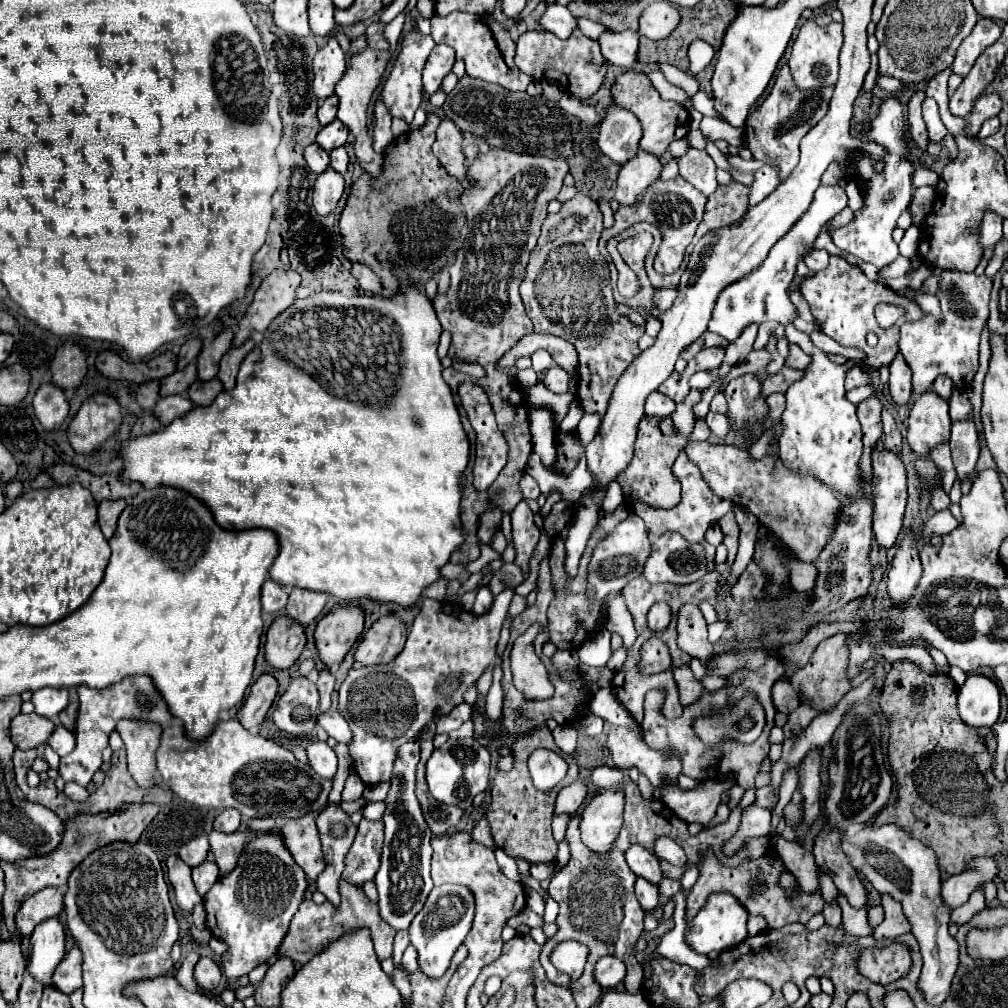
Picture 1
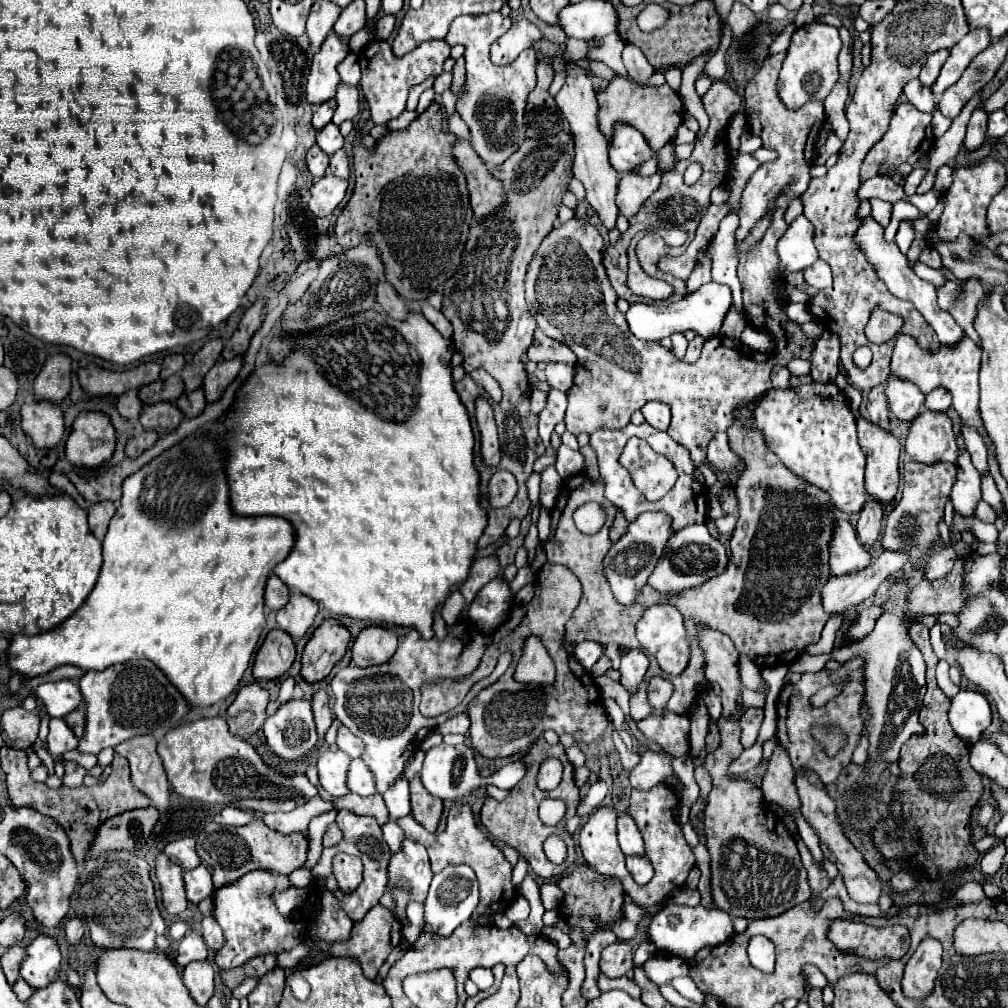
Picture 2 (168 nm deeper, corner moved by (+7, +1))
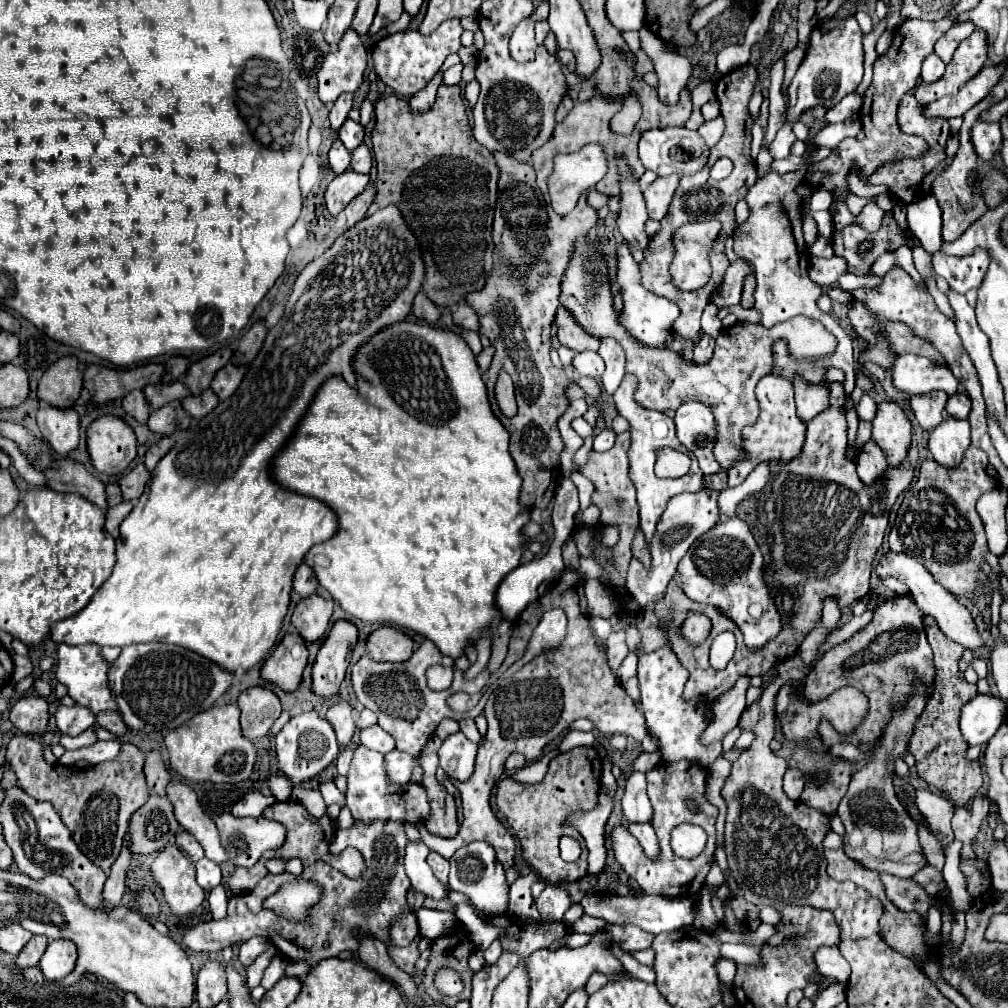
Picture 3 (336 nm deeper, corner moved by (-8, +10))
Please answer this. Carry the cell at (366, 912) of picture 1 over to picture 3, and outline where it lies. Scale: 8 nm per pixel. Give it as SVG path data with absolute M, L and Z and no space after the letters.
M410 910L404 912L404 916L396 922L392 922L392 930L390 930L390 936L392 936L392 942L398 944L398 946L408 946L412 942L412 938L418 934L418 924L415 913Z

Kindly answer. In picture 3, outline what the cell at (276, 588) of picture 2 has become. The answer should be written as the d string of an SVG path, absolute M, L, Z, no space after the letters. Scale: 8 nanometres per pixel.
M300 564L294 576L294 590L300 592L302 596L310 596L318 590L318 580L316 574L312 572L312 568L308 568L308 564Z

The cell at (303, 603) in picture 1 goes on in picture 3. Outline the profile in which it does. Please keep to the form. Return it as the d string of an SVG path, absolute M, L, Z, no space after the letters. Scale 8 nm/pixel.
M312 594L308 598L302 598L292 614L292 624L310 646L312 642L320 640L330 624L330 616L334 612L334 602L324 600L320 594Z

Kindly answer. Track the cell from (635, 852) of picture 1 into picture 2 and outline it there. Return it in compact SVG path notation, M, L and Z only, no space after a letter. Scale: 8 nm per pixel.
M619 813L619 819L617 819L617 837L619 837L621 851L627 857L645 857L641 833L639 833L635 821L631 817L627 817L625 813Z

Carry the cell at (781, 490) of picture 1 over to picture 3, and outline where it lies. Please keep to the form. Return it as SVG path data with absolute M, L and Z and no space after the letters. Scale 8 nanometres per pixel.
M888 552L888 554L880 556L880 560L878 560L876 566L874 566L874 572L876 572L880 578L892 576L892 578L898 578L900 582L908 584L910 592L912 592L914 598L916 598L918 608L920 608L924 614L934 616L936 622L938 622L938 626L940 626L940 630L942 630L948 638L952 638L954 642L964 644L968 650L976 650L976 648L980 648L980 646L984 644L982 638L980 638L980 634L976 632L974 620L972 620L970 612L966 610L966 606L962 606L962 604L956 600L956 596L952 596L946 588L942 588L936 580L932 580L932 574L930 574L918 560L914 560L914 558L910 558L910 556L904 556L904 554Z

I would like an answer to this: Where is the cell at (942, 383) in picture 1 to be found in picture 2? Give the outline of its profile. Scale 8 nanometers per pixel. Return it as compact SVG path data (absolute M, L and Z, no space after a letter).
M943 387L933 389L927 397L925 397L925 407L931 411L947 411L951 407L951 397L949 391Z

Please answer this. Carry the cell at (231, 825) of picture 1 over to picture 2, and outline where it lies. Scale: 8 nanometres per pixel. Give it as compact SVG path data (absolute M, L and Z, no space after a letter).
M225 807L219 815L215 815L217 825L225 825L225 827L245 825L245 823L249 823L253 819L255 819L255 815L251 811L241 811L241 809L235 809L235 807Z

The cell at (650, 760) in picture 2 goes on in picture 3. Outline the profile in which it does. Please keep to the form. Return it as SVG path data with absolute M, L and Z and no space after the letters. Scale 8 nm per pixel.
M740 676L734 688L714 702L714 724L708 726L704 734L706 742L724 738L738 724L740 714L744 712L748 688L750 688L750 676Z

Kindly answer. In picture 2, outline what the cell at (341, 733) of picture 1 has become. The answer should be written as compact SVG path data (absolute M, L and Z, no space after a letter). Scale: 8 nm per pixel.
M341 725L337 729L337 747L345 753L349 753L353 759L359 757L363 753L363 743L359 737L355 737L349 729L345 729L345 725Z

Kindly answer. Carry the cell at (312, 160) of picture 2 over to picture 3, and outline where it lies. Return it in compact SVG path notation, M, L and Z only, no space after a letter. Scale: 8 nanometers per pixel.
M336 140L336 142L332 144L332 148L330 148L330 154L328 154L328 158L330 158L330 168L332 168L336 174L346 172L346 170L350 168L350 158L352 158L350 154L352 154L352 152L346 150L340 140Z

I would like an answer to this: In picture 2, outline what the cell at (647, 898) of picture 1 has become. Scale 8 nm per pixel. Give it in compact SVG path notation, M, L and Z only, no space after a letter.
M627 857L627 869L637 885L647 885L653 877L653 867L647 857Z

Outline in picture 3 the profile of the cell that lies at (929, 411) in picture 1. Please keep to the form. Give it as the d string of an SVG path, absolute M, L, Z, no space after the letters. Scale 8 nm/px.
M946 416L946 420L930 432L928 450L934 460L946 468L958 468L970 446L970 424L968 420L956 420Z

